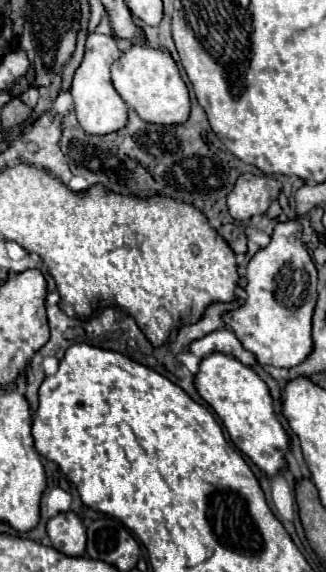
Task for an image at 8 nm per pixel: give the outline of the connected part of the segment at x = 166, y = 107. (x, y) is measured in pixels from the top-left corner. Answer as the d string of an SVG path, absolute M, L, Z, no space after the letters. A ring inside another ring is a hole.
M132 46L112 64L112 84L122 100L146 122L152 124L184 124L190 116L190 98L178 66L168 52L152 46Z

